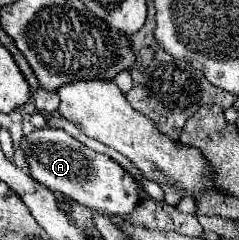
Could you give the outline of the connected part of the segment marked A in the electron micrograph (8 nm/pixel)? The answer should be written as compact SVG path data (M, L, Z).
M40 128L20 140L20 150L26 156L30 166L30 176L50 188L54 194L60 194L76 204L82 204L90 210L104 212L108 216L124 216L134 210L142 200L142 192L132 176L126 174L114 160L104 154L98 154L60 128Z

